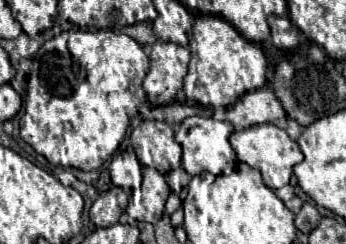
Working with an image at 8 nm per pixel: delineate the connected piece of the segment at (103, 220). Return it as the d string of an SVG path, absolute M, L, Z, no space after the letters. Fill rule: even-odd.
M112 186L108 192L98 196L98 200L92 204L90 220L98 228L114 226L118 222L118 218L124 214L126 204L128 204L128 194L122 188Z

